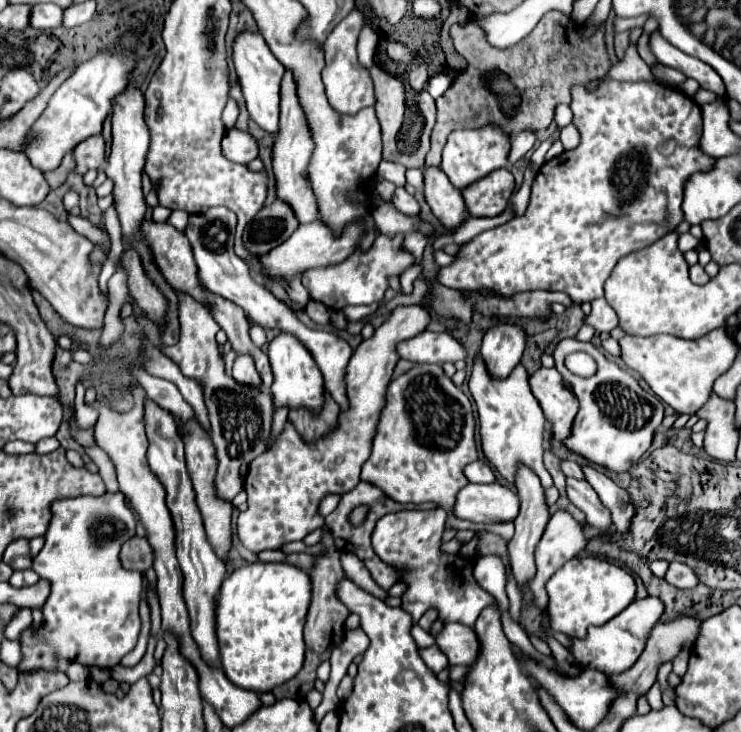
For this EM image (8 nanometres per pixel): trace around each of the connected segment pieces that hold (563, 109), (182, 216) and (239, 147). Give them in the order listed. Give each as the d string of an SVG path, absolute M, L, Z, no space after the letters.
M557 105L555 107L555 119L553 121L557 123L559 129L563 129L565 125L569 125L571 119L573 119L573 113L571 113L571 107L569 105Z
M173 211L173 213L169 215L167 223L169 223L169 225L173 225L175 229L183 231L183 229L185 229L185 225L187 225L187 219L189 219L189 215L187 215L187 213L183 213L183 211Z
M229 129L221 141L221 151L223 155L233 161L233 163L249 163L257 157L257 141L245 133L245 131L237 131L237 129Z

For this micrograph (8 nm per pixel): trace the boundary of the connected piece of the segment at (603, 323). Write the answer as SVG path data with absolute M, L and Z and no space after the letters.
M601 297L601 299L593 299L591 301L591 315L585 317L585 323L595 327L595 331L599 331L599 333L609 333L611 329L617 327L619 321L615 317L615 311Z

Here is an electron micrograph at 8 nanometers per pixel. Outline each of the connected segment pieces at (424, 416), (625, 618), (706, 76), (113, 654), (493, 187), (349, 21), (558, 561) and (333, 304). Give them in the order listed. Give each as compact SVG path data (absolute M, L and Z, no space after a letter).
M415 365L409 371L405 371L401 377L393 379L387 387L385 407L379 417L379 425L373 437L371 455L365 461L361 469L361 479L375 481L387 497L395 499L397 503L427 503L433 501L439 507L447 509L449 521L447 527L455 529L473 529L477 533L485 531L487 525L471 523L471 521L459 521L451 517L451 503L455 503L455 495L463 485L467 485L467 479L463 477L463 467L471 461L477 461L477 445L475 445L475 417L473 407L467 399L467 395L455 387L455 383L443 373L441 365Z
M647 596L639 601L633 601L625 611L621 611L617 617L607 621L607 625L589 627L585 639L573 639L571 653L583 669L599 669L603 673L627 671L639 659L639 653L643 651L643 645L647 641L647 633L661 619L663 611L665 605L657 597Z
M651 33L651 49L655 53L655 57L667 65L667 67L673 67L681 73L685 73L687 77L695 79L703 89L709 89L717 95L725 95L725 85L723 85L723 79L715 73L715 69L711 69L707 63L703 63L701 59L697 57L691 57L687 53L683 53L681 49L673 47L669 41L665 41L661 37L661 33Z
M105 493L101 497L73 497L55 501L51 507L53 519L45 533L45 545L39 555L33 559L33 571L51 581L51 595L43 605L43 625L35 635L27 635L27 629L21 633L21 663L17 665L19 673L35 671L59 671L57 663L61 659L71 663L81 663L87 667L111 669L133 651L137 645L141 619L139 619L139 601L143 595L143 575L139 571L127 571L121 567L119 551L121 545L135 535L135 517L127 509L121 493Z
M497 169L475 185L467 185L461 195L473 217L495 217L507 207L513 187L513 175L507 169Z
M357 9L351 11L329 33L329 37L327 37L325 45L323 45L323 49L325 49L325 63L327 63L325 69L323 69L325 93L327 93L327 99L329 99L329 105L337 113L341 113L341 115L355 115L363 107L371 107L375 103L369 71L365 67L361 67L359 61L357 61L357 37L359 37L359 31L361 31L363 23L365 23L363 13L359 13Z
M557 511L549 523L547 529L537 545L535 559L537 559L537 575L531 581L531 591L535 595L535 605L545 609L547 607L547 593L545 583L547 579L561 569L569 559L577 557L585 549L587 537L583 535L581 525L565 511Z
M379 237L369 251L355 251L339 265L329 265L323 269L313 269L303 273L301 281L309 287L311 297L325 303L329 309L343 309L347 305L371 305L383 299L389 275L399 275L415 259L411 253L401 249L403 237Z

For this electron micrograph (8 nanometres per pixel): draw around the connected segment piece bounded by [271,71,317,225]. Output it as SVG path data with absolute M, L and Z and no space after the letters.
M285 71L281 79L281 111L279 111L279 131L273 143L271 151L271 163L273 163L273 173L275 173L275 187L277 187L277 199L285 201L299 225L317 221L317 205L315 205L315 195L311 193L311 185L307 181L307 161L311 159L311 139L307 137L307 121L303 121L303 109L299 109L299 99L295 97L295 79L291 73Z

